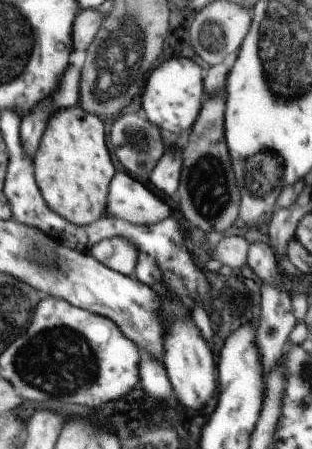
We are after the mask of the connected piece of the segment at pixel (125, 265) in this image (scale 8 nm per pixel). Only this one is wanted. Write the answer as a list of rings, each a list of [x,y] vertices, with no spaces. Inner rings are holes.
[[[123,237],[103,239],[93,245],[88,254],[104,267],[122,275],[129,276],[136,271],[137,247]]]

